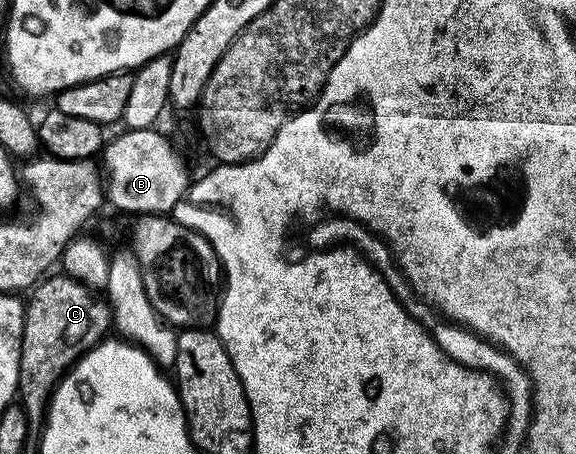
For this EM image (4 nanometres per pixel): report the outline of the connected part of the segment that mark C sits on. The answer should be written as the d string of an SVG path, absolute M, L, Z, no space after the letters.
M54 273L43 277L29 291L30 299L27 297L24 302L26 315L22 329L17 397L26 414L30 433L34 436L41 435L46 424L46 410L58 381L112 330L110 303L105 297L72 280L67 274Z

